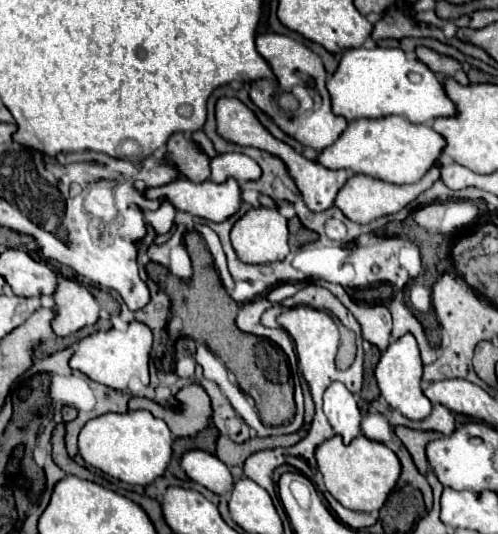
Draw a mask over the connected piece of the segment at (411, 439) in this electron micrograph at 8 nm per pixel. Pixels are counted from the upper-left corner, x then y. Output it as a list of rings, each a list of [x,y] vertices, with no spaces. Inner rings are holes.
[[[395,427],[395,433],[397,433],[397,437],[403,441],[403,445],[407,447],[407,451],[411,453],[417,469],[419,469],[421,473],[427,473],[429,463],[427,463],[425,447],[427,447],[429,441],[439,439],[439,437],[443,437],[443,435],[437,435],[435,431],[413,431],[413,429],[407,429],[407,427]]]

